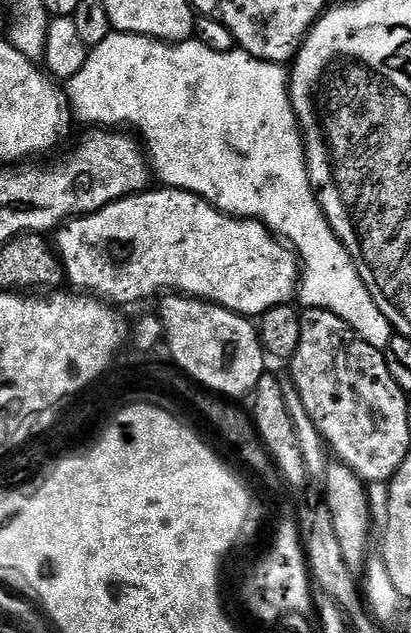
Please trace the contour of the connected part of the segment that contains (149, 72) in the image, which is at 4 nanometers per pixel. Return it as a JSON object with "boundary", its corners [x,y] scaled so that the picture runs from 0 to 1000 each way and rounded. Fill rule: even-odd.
{"boundary":[[[277,52],[260,58],[260,65],[224,76],[214,82],[209,101],[192,111],[192,115],[182,115],[163,126],[163,161],[185,180],[190,175],[212,193],[226,194],[217,197],[275,197],[282,188],[294,194],[333,194],[336,204],[343,205],[345,215],[341,213],[341,218],[348,226],[348,218],[353,218],[355,227],[350,226],[350,231],[358,234],[360,256],[367,259],[370,269],[372,264],[382,269],[384,280],[394,283],[389,288],[399,294],[462,302],[470,308],[504,316],[516,327],[547,335],[550,340],[589,346],[623,346],[642,352],[667,373],[681,374],[686,379],[703,378],[693,381],[718,398],[720,408],[737,417],[737,427],[727,434],[727,474],[732,472],[735,479],[730,483],[742,488],[754,485],[796,488],[805,494],[815,494],[815,501],[825,501],[864,528],[883,532],[883,539],[893,539],[893,545],[929,551],[944,548],[946,540],[956,537],[959,520],[942,507],[942,501],[932,501],[922,482],[912,482],[883,438],[869,430],[869,420],[859,417],[859,409],[849,404],[847,393],[830,385],[830,378],[810,367],[808,355],[791,343],[791,332],[774,321],[762,294],[752,289],[752,265],[742,262],[737,215],[723,193],[723,182],[713,177],[713,161],[703,158],[703,118],[686,101],[647,100],[642,93],[625,93],[584,77],[533,84],[504,77],[504,71],[477,65],[406,68],[389,62],[367,62],[360,55]]]}

